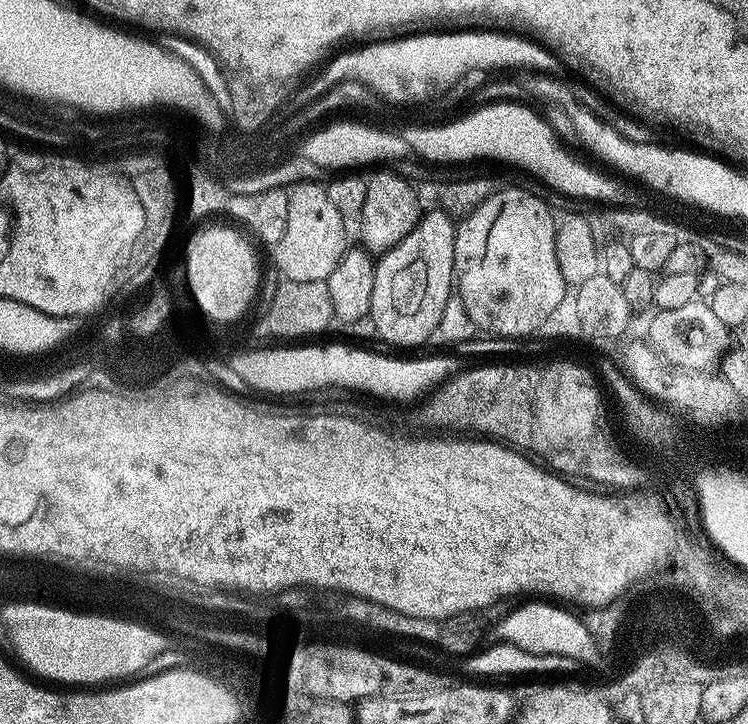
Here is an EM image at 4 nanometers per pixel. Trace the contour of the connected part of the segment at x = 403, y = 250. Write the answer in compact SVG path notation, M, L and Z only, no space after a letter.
M439 208L428 211L416 227L399 240L390 251L383 253L376 264L374 291L372 293L372 323L377 334L386 342L398 348L414 348L437 333L441 316L454 288L456 274L453 266L453 244L456 241L455 223Z

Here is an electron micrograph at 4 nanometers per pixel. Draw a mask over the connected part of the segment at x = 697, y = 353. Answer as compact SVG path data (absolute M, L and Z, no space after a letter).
M699 299L692 300L686 306L659 309L656 317L648 324L647 343L652 346L665 362L673 369L688 372L708 372L721 363L722 357L729 351L727 328L714 314L711 303L700 304Z

